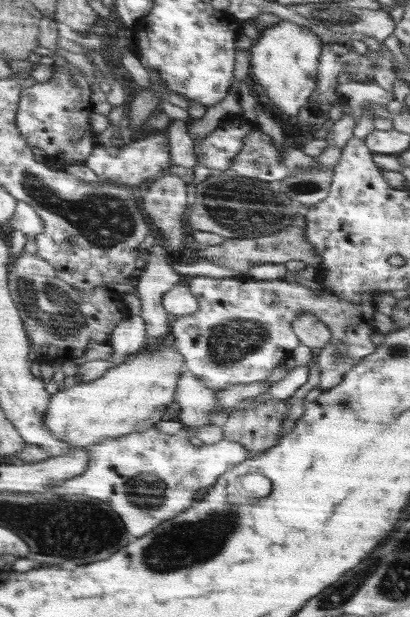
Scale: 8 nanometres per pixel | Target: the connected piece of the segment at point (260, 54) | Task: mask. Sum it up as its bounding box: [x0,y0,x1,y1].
[248,22,322,116]

